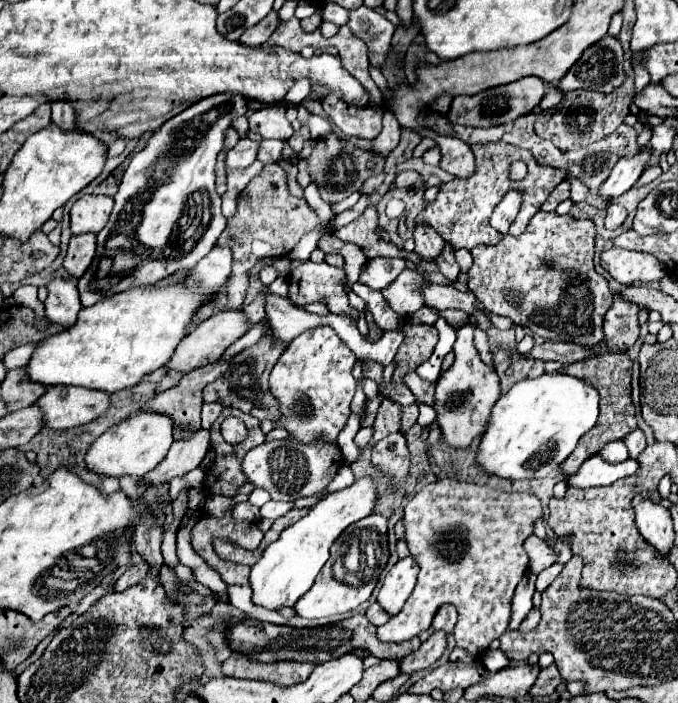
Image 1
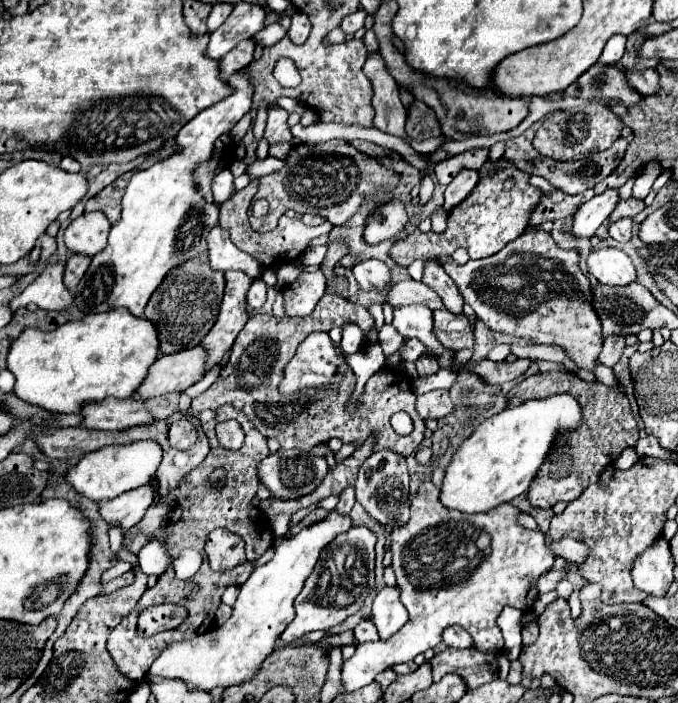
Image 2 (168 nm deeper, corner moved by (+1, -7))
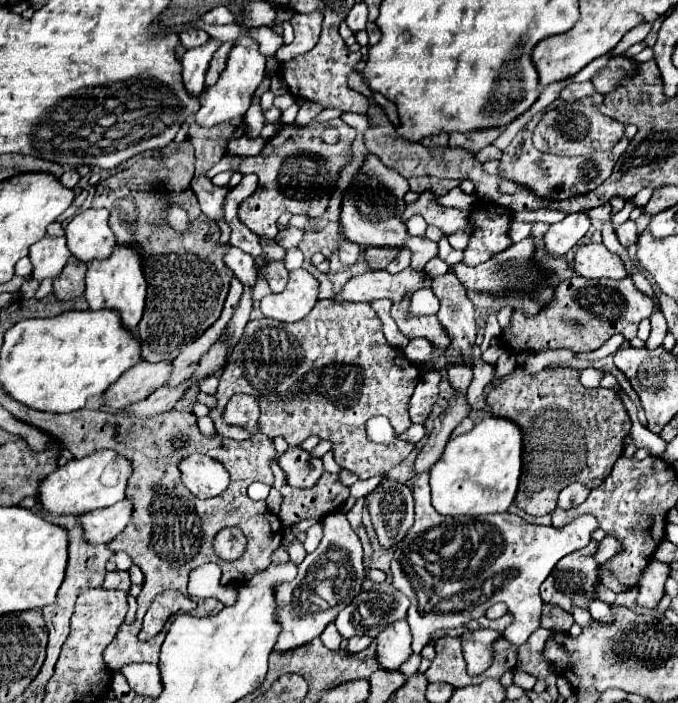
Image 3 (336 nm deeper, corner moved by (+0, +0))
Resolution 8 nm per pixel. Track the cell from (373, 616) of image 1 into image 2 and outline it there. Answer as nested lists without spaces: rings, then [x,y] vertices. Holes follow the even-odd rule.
[[[363,619],[357,627],[355,627],[355,639],[357,643],[365,643],[365,641],[377,641],[379,639],[379,633],[373,625],[371,619]]]

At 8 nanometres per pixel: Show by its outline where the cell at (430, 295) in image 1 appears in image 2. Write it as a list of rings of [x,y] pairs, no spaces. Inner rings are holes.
[[[405,279],[405,281],[399,281],[399,283],[391,285],[389,295],[387,295],[387,303],[393,305],[393,307],[425,305],[431,311],[445,309],[441,297],[431,287],[427,287],[425,283],[415,281],[415,279]]]

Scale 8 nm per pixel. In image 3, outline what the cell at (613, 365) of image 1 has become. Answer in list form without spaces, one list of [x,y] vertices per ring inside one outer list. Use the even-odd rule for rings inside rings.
[[[518,364],[502,378],[486,398],[496,418],[512,420],[522,430],[522,478],[514,504],[530,516],[546,516],[556,508],[558,494],[572,482],[586,484],[588,488],[600,486],[610,474],[614,462],[622,456],[624,436],[630,432],[630,418],[620,398],[608,388],[588,390],[580,386],[580,372],[574,368],[546,368],[538,374],[524,374]]]

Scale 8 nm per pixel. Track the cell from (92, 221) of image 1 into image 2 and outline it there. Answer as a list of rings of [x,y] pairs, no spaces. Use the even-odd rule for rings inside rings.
[[[101,211],[83,213],[65,229],[65,245],[71,253],[85,253],[93,257],[105,247],[109,227],[111,223]]]

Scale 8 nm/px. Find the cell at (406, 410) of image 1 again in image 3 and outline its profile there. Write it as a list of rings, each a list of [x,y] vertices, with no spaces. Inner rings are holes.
[[[318,300],[312,312],[292,324],[274,322],[270,318],[250,320],[244,328],[242,340],[234,346],[230,356],[230,366],[220,376],[218,386],[218,408],[224,412],[230,396],[252,394],[260,402],[258,430],[268,438],[282,436],[290,446],[298,446],[308,436],[318,436],[320,440],[332,442],[332,452],[340,468],[356,472],[360,480],[372,478],[380,472],[390,472],[400,464],[412,450],[414,444],[394,440],[390,444],[370,442],[366,436],[366,422],[370,416],[386,416],[394,428],[394,434],[408,430],[408,402],[418,384],[418,366],[406,360],[406,356],[392,348],[382,334],[382,320],[376,316],[370,304],[364,302],[332,302]]]

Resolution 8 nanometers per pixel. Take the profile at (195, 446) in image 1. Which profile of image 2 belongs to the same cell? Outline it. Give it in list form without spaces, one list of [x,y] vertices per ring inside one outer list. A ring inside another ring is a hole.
[[[145,483],[133,491],[125,491],[115,499],[103,501],[101,503],[101,517],[109,523],[109,525],[121,525],[123,529],[129,529],[133,525],[137,525],[145,511],[153,505],[157,495],[157,487],[155,483]]]

